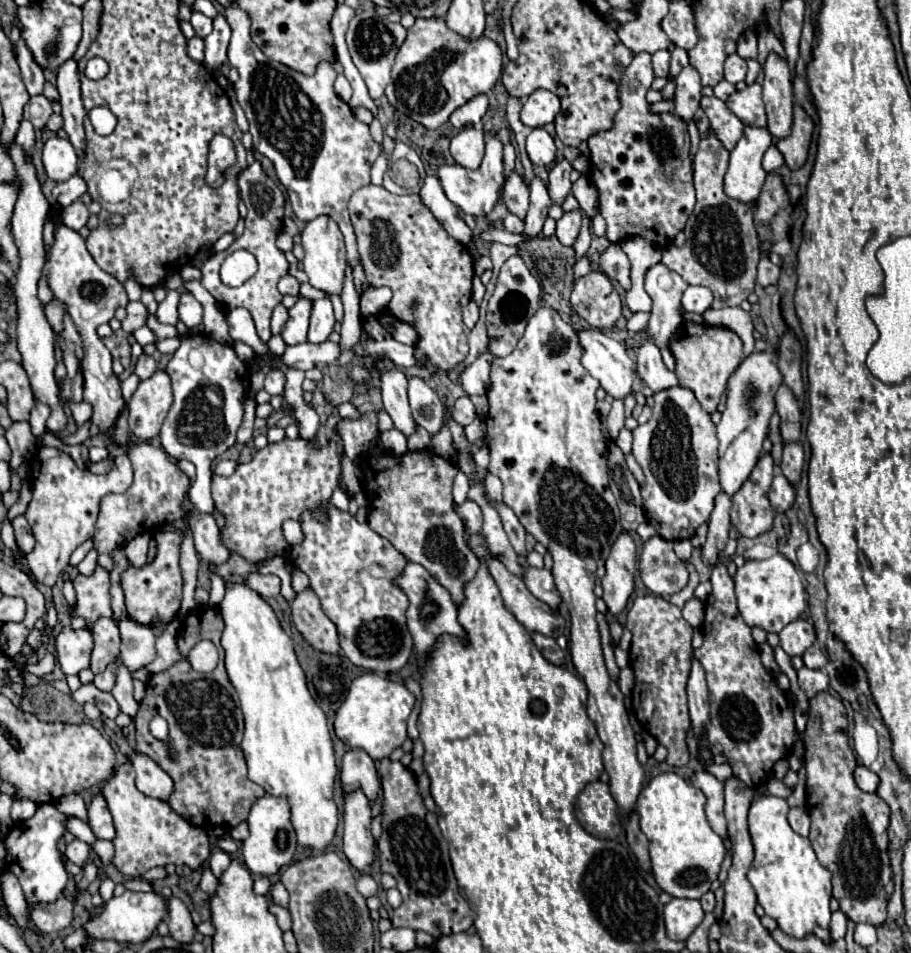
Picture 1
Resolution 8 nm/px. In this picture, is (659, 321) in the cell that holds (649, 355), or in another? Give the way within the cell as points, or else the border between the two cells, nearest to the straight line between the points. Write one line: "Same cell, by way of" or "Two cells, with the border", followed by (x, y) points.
Two cells, with the border (634, 352), (643, 347), (644, 340), (652, 339), (653, 343), (660, 349), (664, 364), (669, 369), (671, 369), (671, 371), (674, 371)

